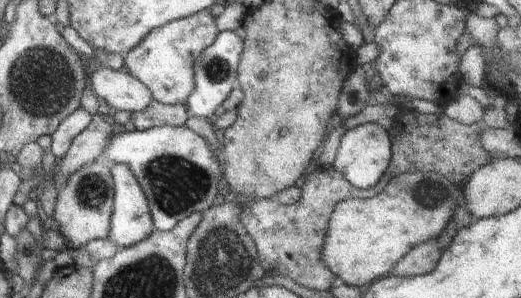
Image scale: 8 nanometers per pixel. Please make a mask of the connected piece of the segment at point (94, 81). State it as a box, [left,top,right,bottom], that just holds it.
[89,66,154,111]

